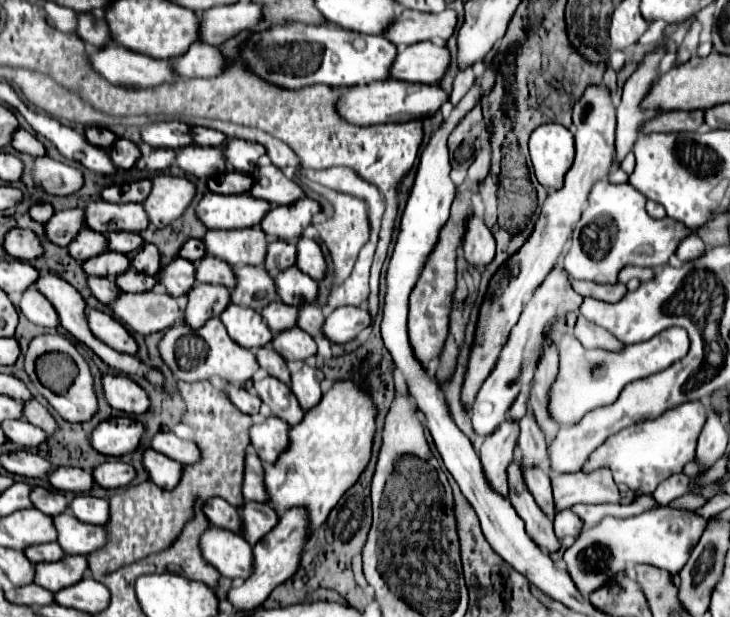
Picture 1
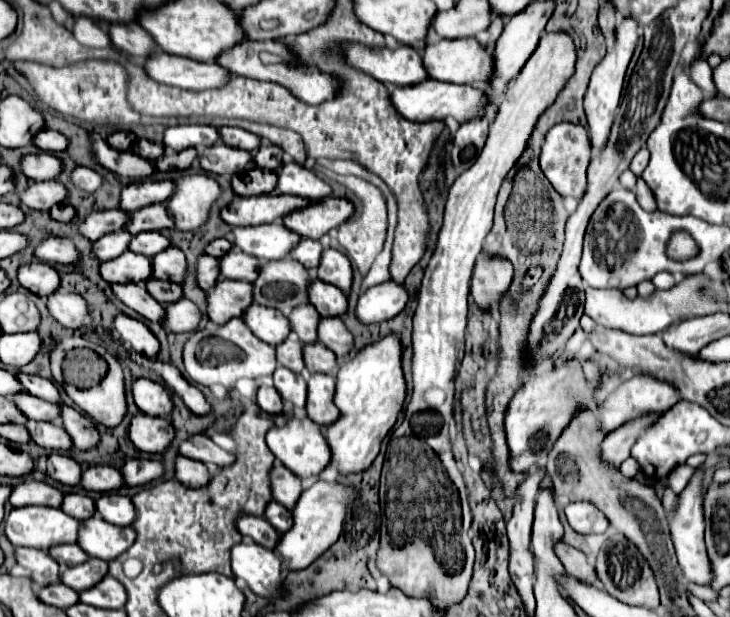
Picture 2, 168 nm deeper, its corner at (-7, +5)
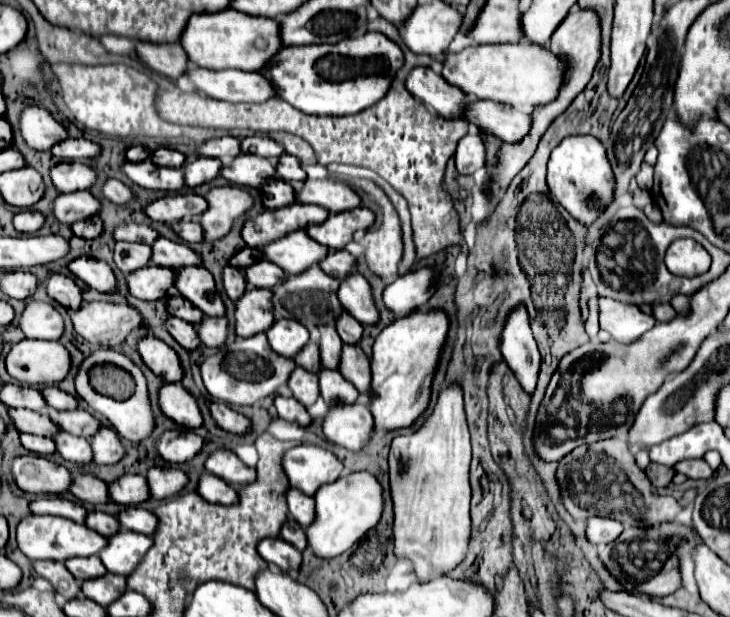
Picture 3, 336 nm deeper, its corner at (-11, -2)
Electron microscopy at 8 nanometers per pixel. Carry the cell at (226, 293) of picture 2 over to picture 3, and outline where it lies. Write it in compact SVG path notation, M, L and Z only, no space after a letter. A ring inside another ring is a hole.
M248 289L236 303L236 335L252 337L264 333L274 323L274 305L270 289Z

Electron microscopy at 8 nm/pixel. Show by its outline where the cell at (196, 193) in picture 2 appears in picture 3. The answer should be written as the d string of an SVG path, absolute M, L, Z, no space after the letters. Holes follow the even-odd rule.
M214 187L206 193L208 209L198 217L206 241L222 239L230 233L234 221L252 209L254 199L240 187Z

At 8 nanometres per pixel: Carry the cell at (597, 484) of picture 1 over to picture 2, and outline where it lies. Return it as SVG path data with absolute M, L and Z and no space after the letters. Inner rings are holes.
M650 414L650 418L640 418L640 422L628 422L628 426L620 426L620 430L608 434L600 444L600 458L612 468L620 468L620 464L630 456L628 450L632 448L632 442L636 442L636 438L640 436L640 430L656 422L656 418L658 414Z

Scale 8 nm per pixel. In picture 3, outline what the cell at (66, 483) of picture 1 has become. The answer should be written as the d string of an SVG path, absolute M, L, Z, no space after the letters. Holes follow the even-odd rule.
M124 475L110 485L110 499L122 505L138 505L150 499L148 481L144 475Z

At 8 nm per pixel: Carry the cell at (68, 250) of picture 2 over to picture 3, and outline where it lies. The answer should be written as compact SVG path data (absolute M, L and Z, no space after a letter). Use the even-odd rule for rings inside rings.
M78 257L68 267L76 277L80 277L88 287L96 289L98 293L116 293L118 291L116 275L106 261L98 261L92 257Z

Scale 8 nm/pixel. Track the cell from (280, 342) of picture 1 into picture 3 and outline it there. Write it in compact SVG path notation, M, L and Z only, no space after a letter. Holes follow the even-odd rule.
M322 369L320 371L320 393L328 407L332 405L354 405L358 399L358 389L348 383L340 371Z

